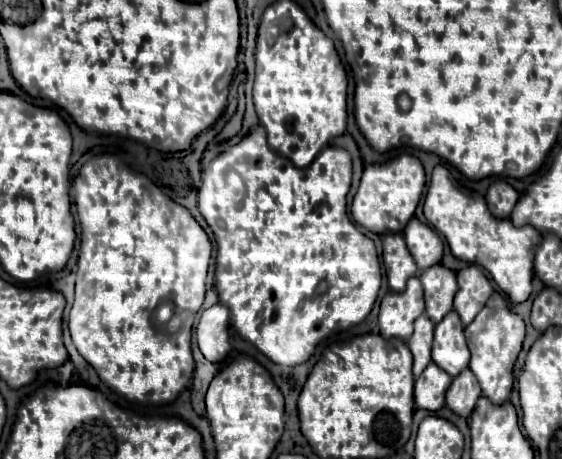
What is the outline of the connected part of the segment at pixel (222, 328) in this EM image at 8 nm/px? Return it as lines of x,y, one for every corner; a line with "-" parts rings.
216,304
202,312
200,322
196,326
196,340
200,346
200,352
206,360
220,364
228,350
228,308
222,304

